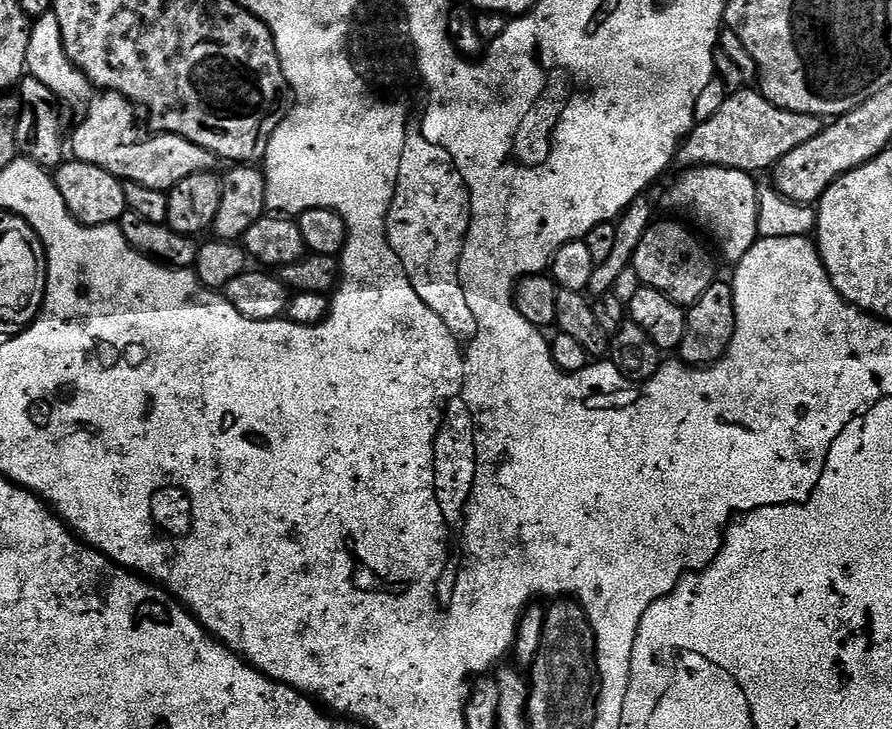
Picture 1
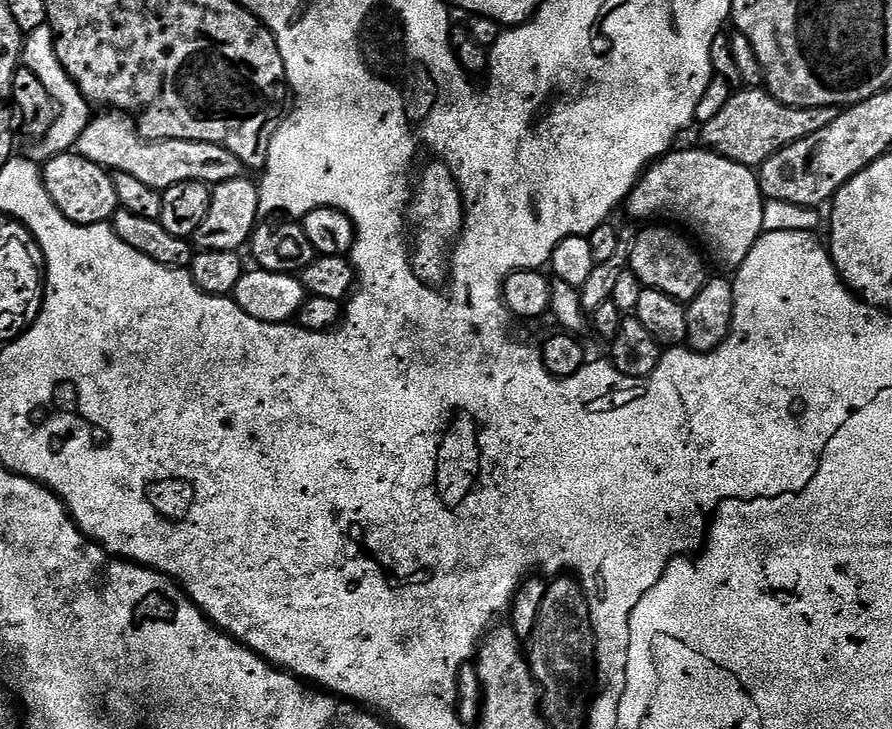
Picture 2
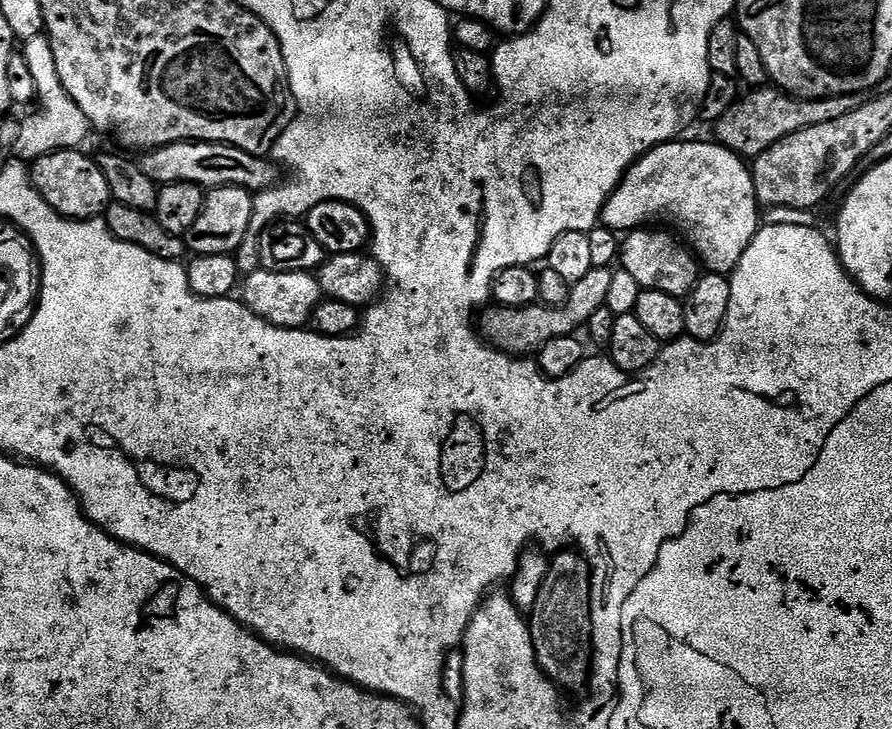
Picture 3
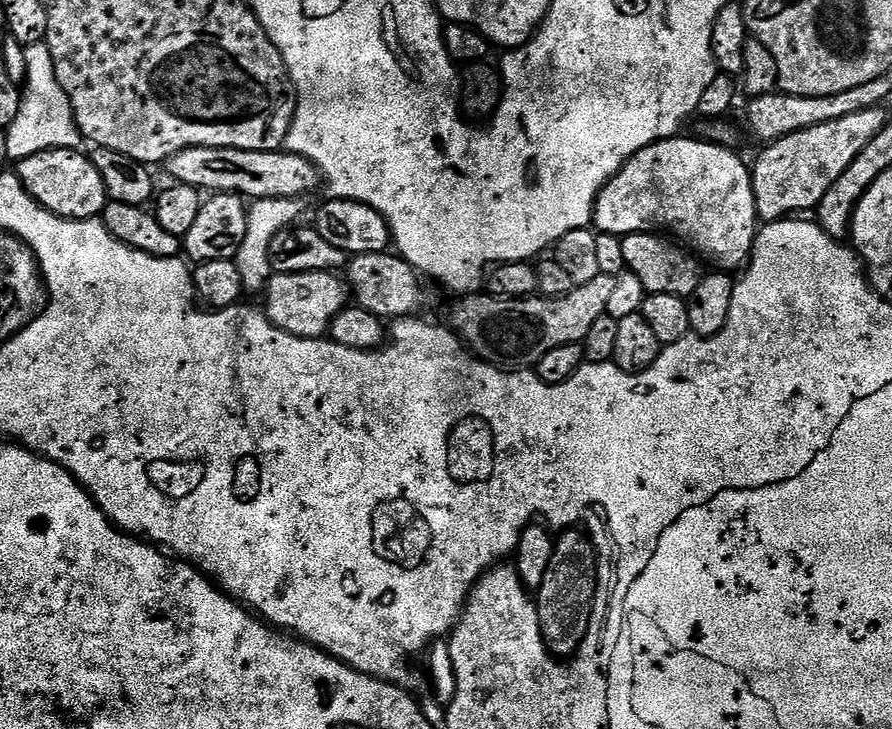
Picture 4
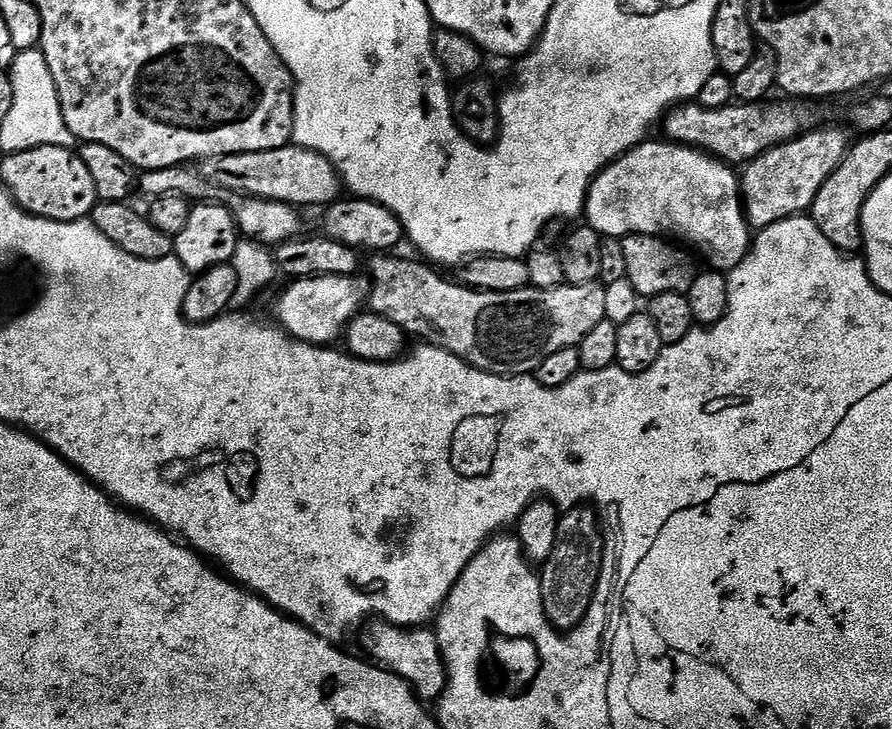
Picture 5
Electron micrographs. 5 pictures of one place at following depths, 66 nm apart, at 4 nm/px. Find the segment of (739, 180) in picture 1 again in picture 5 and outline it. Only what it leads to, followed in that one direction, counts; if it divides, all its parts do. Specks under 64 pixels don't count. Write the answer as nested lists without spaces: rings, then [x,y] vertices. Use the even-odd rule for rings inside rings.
[[[645,142],[631,148],[595,176],[588,185],[588,196],[584,201],[583,215],[588,216],[587,227],[599,232],[601,237],[658,236],[685,245],[693,244],[712,263],[709,265],[715,271],[731,272],[744,261],[750,247],[750,229],[744,219],[737,173],[732,173],[735,171],[729,165],[707,152],[683,144],[663,143]]]

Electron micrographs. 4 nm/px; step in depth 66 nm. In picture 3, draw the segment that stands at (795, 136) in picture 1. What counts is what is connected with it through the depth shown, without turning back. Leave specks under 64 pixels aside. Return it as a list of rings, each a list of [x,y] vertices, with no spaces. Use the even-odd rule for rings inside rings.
[[[765,86],[741,95],[736,104],[730,106],[730,110],[726,110],[720,120],[715,121],[715,139],[741,158],[755,158],[770,150],[770,146],[782,142],[782,138],[798,134],[800,130],[810,130],[812,126],[822,126],[822,122],[834,122],[850,114],[850,110],[861,103],[860,96],[798,100],[775,86]]]

